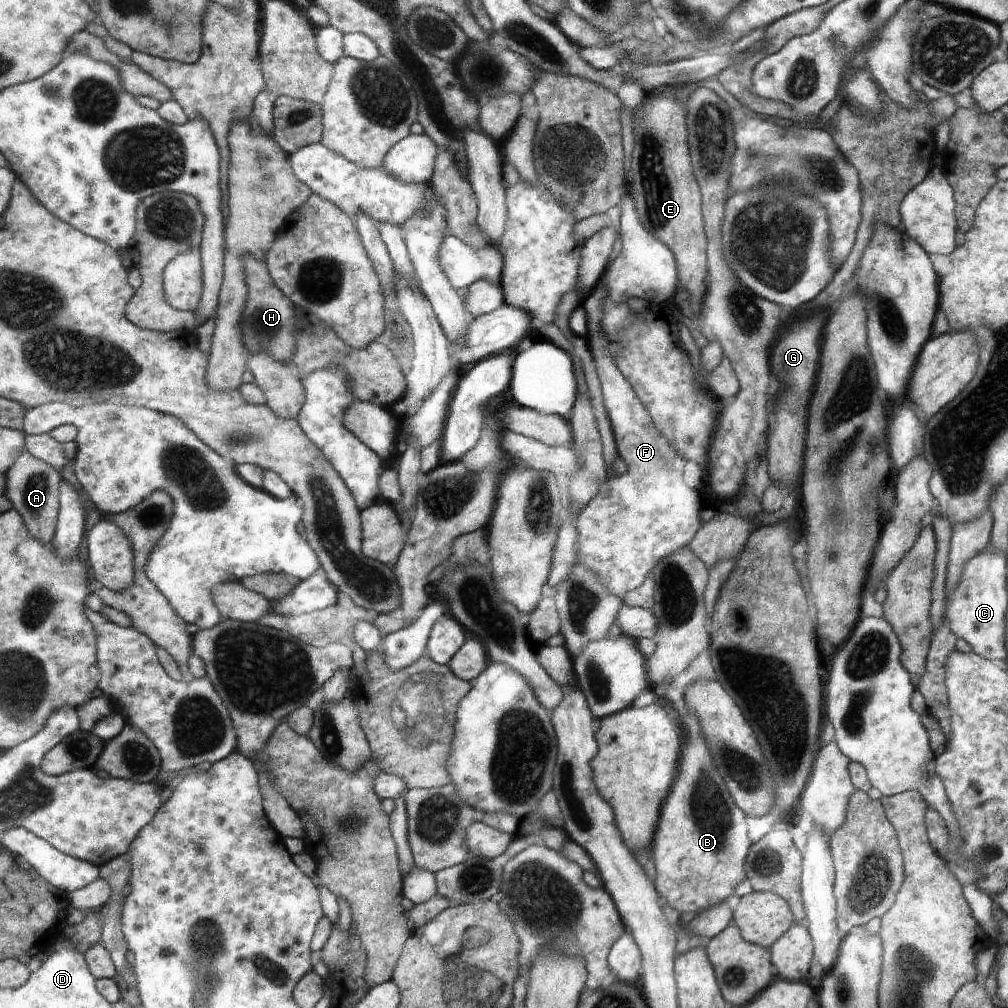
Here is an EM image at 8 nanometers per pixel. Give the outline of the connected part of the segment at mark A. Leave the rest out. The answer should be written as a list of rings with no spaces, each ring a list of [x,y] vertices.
[[[24,448],[2,481],[2,493],[10,498],[13,509],[25,520],[30,534],[42,544],[48,544],[54,539],[59,516],[58,486],[62,480],[61,474],[54,472],[52,466],[37,460]]]

